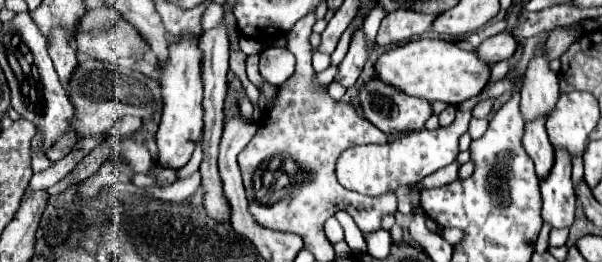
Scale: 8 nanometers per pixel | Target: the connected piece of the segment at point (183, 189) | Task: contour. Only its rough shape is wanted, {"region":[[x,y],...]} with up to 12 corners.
{"region":[[199,171],[172,185],[148,187],[147,198],[180,202],[201,183]]}

